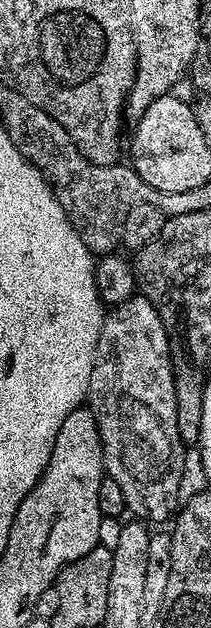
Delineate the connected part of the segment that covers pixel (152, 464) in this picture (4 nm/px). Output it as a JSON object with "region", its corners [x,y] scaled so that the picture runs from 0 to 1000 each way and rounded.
{"region":[[[664,467],[526,495],[483,510],[417,646],[455,664],[498,755],[588,783],[597,814],[640,828],[735,836],[801,828],[848,806],[853,756],[891,713],[834,674],[806,538],[720,479]]]}

